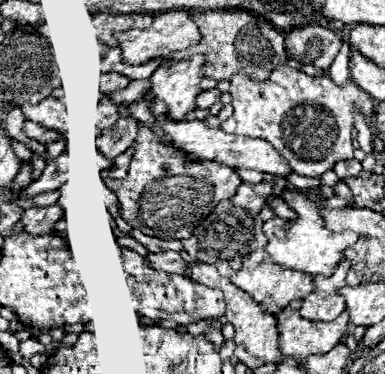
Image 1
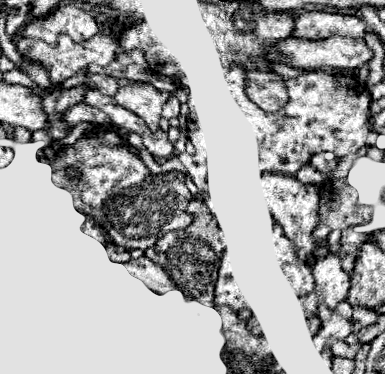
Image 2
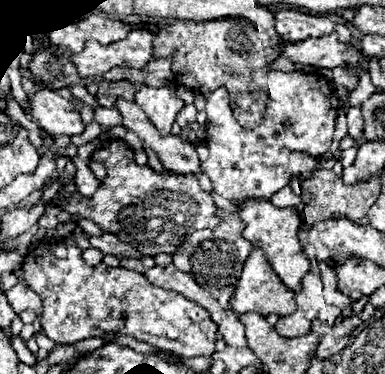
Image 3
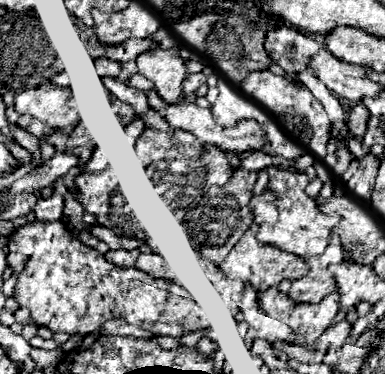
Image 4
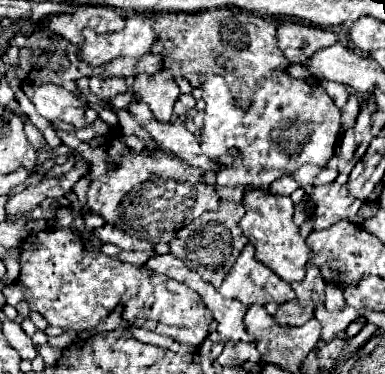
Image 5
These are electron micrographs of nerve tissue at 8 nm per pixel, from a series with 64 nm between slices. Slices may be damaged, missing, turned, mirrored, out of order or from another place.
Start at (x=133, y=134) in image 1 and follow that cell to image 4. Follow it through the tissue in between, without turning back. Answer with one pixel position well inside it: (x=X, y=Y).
(x=80, y=143)

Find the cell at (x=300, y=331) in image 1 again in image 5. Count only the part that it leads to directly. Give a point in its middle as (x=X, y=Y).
(x=287, y=347)

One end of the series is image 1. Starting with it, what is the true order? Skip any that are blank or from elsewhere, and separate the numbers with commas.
1, 4, 5, 3, 2

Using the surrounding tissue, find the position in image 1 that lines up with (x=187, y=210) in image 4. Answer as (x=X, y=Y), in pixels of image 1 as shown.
(x=194, y=225)

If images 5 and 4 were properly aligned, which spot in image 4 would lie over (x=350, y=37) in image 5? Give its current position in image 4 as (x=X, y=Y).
(x=331, y=44)

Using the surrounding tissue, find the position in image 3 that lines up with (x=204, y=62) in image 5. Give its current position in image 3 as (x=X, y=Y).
(x=208, y=73)

